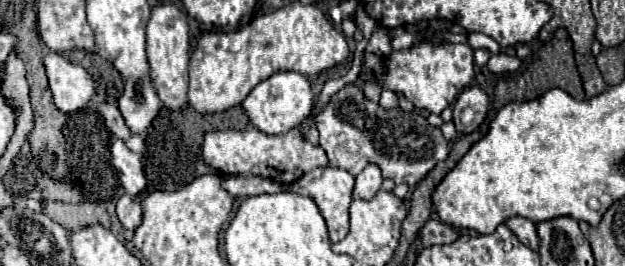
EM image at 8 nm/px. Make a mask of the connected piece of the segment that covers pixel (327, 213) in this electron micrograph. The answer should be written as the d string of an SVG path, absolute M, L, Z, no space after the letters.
M324 166L324 168L314 168L312 172L308 172L306 176L302 176L300 180L292 182L288 188L292 188L294 192L302 194L302 196L310 196L324 220L326 220L326 226L328 226L328 234L330 234L330 240L332 242L338 242L342 240L346 234L348 234L348 218L350 218L350 202L352 202L352 188L354 188L354 176L342 168L334 168L334 166Z

